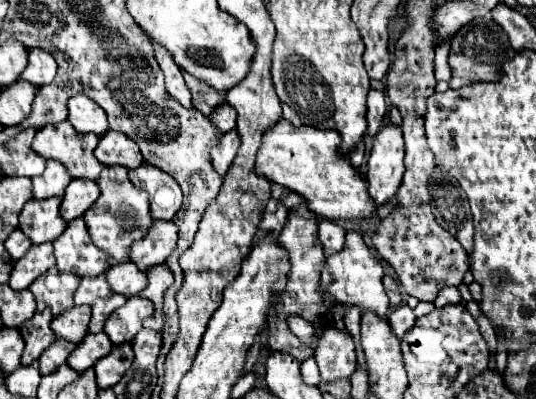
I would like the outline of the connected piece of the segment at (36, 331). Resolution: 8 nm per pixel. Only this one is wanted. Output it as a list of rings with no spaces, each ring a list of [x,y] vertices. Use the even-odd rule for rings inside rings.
[[[44,309],[40,313],[34,313],[32,319],[24,321],[20,325],[20,333],[26,341],[24,355],[22,355],[24,365],[30,361],[36,361],[40,357],[40,353],[56,339],[54,331],[50,329],[50,321],[52,321],[52,313],[50,313],[50,309]]]

